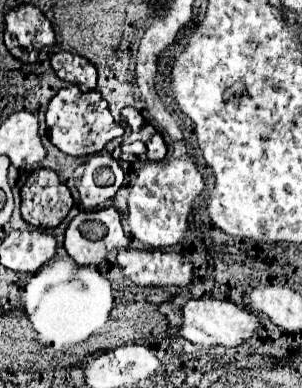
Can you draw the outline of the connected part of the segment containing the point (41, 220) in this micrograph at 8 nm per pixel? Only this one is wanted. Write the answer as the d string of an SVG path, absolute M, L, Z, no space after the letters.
M38 168L30 172L22 186L22 218L34 228L58 226L74 206L70 190L54 170Z

